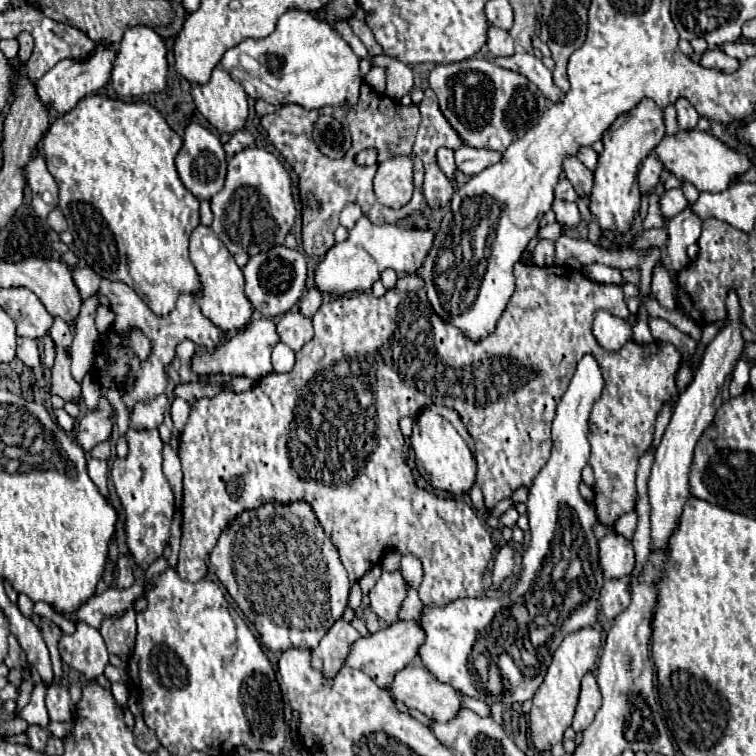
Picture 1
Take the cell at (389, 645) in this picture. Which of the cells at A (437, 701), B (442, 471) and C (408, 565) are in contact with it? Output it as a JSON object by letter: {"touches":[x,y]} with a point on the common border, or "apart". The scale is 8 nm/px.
{"A":{"touches":[397,671]},"B":"apart","C":"apart"}

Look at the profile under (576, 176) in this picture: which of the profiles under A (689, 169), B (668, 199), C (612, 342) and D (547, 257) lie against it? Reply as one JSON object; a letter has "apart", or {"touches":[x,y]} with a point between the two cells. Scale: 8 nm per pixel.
{"A":"apart","B":"apart","C":"apart","D":"apart"}

